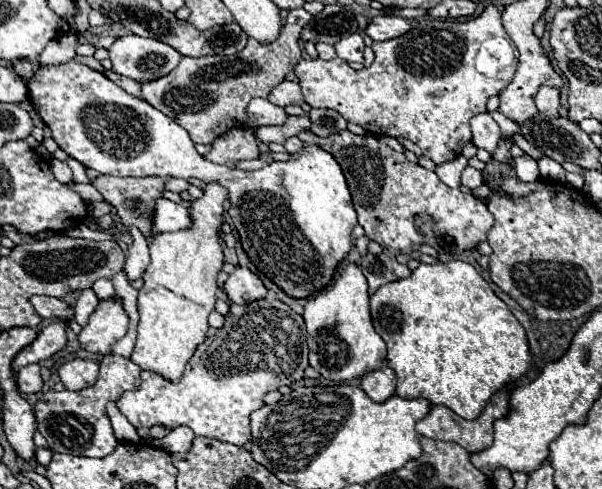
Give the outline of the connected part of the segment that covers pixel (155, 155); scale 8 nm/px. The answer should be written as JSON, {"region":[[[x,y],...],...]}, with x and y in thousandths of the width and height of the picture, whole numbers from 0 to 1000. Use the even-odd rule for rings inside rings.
{"region":[[[115,125],[95,137],[65,137],[58,157],[45,170],[48,202],[75,256],[88,268],[91,292],[121,325],[138,333],[148,346],[164,350],[168,358],[194,362],[327,362],[337,374],[364,374],[380,391],[380,444],[387,464],[397,476],[400,501],[420,542],[447,566],[473,603],[487,611],[510,611],[527,595],[537,595],[556,562],[560,542],[583,513],[583,472],[593,460],[593,440],[586,427],[583,395],[566,354],[556,321],[533,301],[507,297],[497,313],[487,313],[480,329],[453,329],[430,350],[400,350],[390,342],[354,333],[334,321],[317,288],[314,272],[294,256],[284,239],[261,227],[238,202],[228,202],[178,162],[171,149],[154,145],[128,125]]]}

